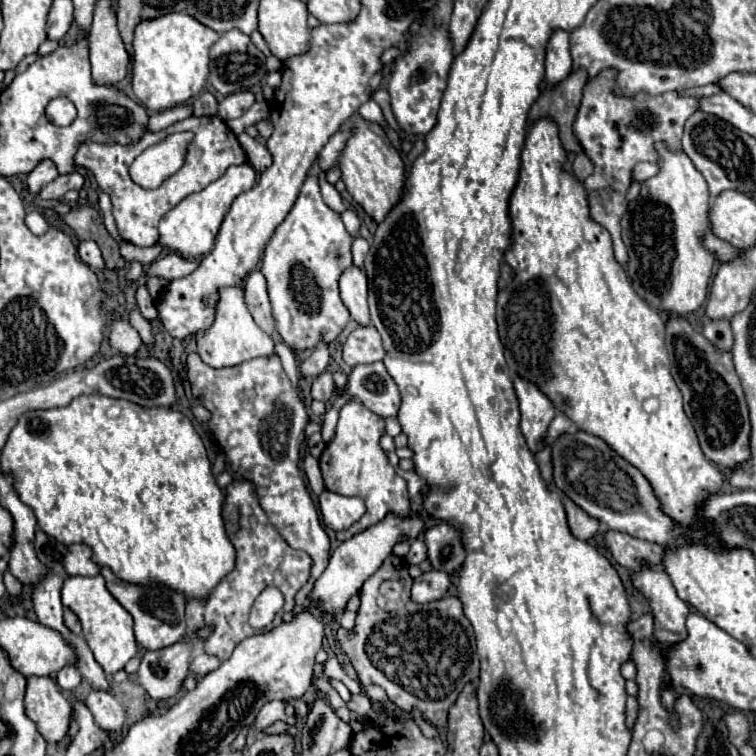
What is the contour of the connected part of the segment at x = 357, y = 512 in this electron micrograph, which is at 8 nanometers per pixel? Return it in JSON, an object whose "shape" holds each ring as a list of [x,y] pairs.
{"shape":[[[323,491],[319,495],[319,509],[323,523],[333,531],[343,531],[361,519],[365,513],[365,503],[361,497],[345,497],[333,491]]]}

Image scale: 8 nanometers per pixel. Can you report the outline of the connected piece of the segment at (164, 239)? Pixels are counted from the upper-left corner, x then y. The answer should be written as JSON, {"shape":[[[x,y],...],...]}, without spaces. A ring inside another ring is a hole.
{"shape":[[[249,163],[233,165],[229,167],[217,181],[207,185],[203,191],[189,195],[183,199],[177,207],[167,211],[159,223],[159,245],[165,249],[179,253],[185,259],[199,259],[207,255],[213,247],[213,239],[217,237],[217,231],[223,223],[223,217],[227,215],[233,199],[245,191],[249,191],[255,185],[255,169]]]}

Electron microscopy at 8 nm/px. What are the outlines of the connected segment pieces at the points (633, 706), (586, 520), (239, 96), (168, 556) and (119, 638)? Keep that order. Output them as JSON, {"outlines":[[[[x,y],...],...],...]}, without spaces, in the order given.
{"outlines":[[[[629,697],[629,699],[627,699],[625,715],[627,715],[625,725],[631,729],[631,727],[633,727],[633,723],[635,723],[635,719],[637,719],[637,699],[635,699],[635,697]]],[[[563,495],[563,505],[567,511],[567,523],[569,523],[571,533],[581,541],[591,539],[599,529],[599,521],[585,515],[585,511],[581,511],[581,507],[577,507],[567,495]]],[[[241,91],[241,93],[233,93],[233,95],[227,95],[219,107],[217,107],[217,117],[223,119],[223,121],[229,121],[229,119],[237,119],[241,117],[251,105],[255,103],[255,97],[251,91]]],[[[81,395],[65,407],[23,413],[1,453],[1,469],[11,471],[15,475],[15,491],[19,493],[21,501],[33,509],[41,531],[45,531],[49,537],[55,537],[63,545],[71,545],[71,543],[89,545],[93,551],[91,559],[97,565],[109,567],[125,583],[165,585],[175,593],[181,593],[185,599],[201,601],[201,599],[207,599],[211,591],[217,587],[217,583],[235,567],[235,547],[227,537],[225,519],[223,519],[225,495],[215,483],[215,477],[211,473],[211,463],[207,459],[207,451],[199,433],[195,431],[189,417],[175,409],[169,409],[169,407],[145,409],[145,407],[137,407],[135,403],[109,399],[103,395]]],[[[101,575],[95,577],[67,577],[61,589],[61,599],[63,605],[69,607],[81,621],[83,625],[83,637],[89,643],[95,661],[103,667],[103,671],[107,675],[113,675],[117,671],[121,671],[127,661],[131,657],[137,655],[139,647],[133,635],[133,619],[131,615],[117,603],[117,599],[113,599],[113,595],[109,595],[107,587],[105,587],[105,579],[101,579]]]]}

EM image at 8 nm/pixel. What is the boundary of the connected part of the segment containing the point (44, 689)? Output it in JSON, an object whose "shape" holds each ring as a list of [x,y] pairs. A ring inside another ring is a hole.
{"shape":[[[55,675],[29,677],[25,693],[25,711],[33,719],[47,743],[59,743],[71,723],[71,701],[61,691]]]}

